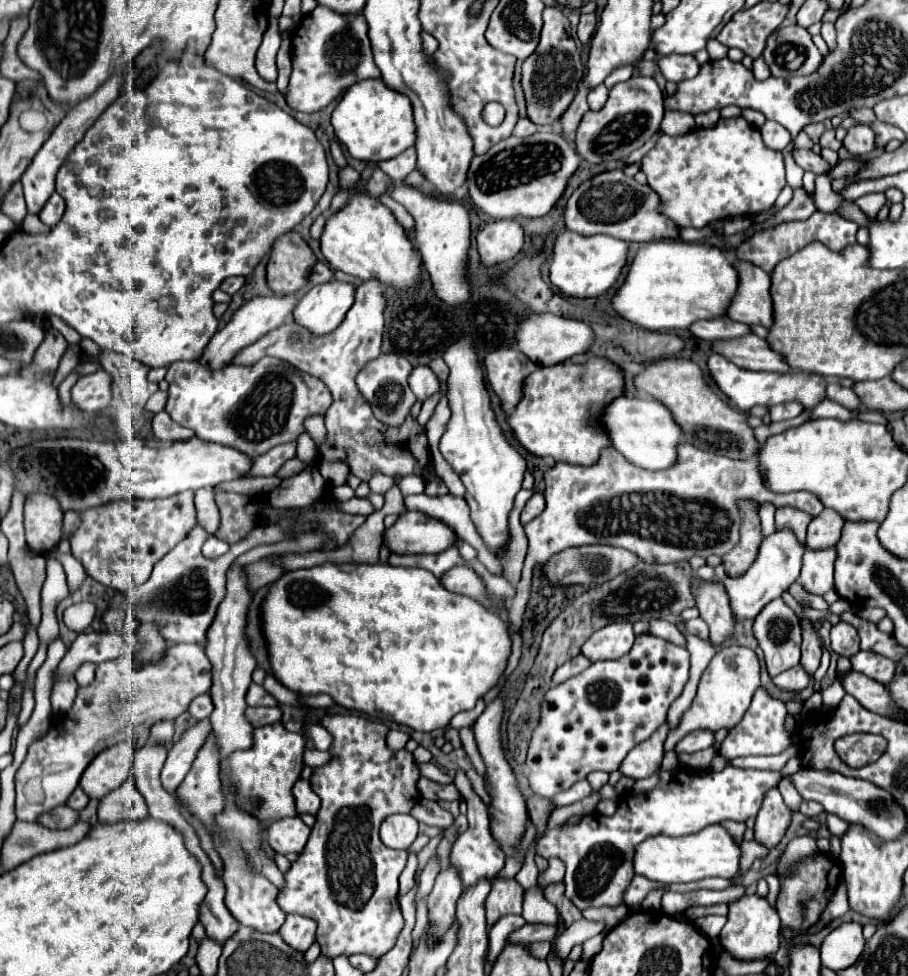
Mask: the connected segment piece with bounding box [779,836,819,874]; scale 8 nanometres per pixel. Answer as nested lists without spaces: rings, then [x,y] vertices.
[[[797,836],[797,838],[793,838],[787,844],[785,852],[783,852],[783,858],[781,858],[781,864],[779,864],[779,874],[785,874],[791,864],[795,864],[797,860],[801,860],[805,856],[811,856],[815,852],[819,852],[819,850],[817,850],[817,844],[815,844],[813,836]]]

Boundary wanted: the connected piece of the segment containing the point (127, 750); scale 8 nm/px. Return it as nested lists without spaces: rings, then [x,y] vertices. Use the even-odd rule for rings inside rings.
[[[117,744],[103,750],[83,772],[79,786],[89,798],[103,798],[111,790],[119,788],[131,774],[133,768],[133,746]]]

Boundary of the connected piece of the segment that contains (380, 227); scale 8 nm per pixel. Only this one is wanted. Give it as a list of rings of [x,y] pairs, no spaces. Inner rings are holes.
[[[369,162],[367,170],[363,170],[357,192],[347,200],[347,204],[331,214],[323,226],[323,234],[319,238],[321,252],[327,258],[329,266],[351,274],[361,280],[379,280],[385,286],[393,286],[399,290],[407,290],[417,286],[421,280],[421,260],[413,252],[405,230],[397,224],[395,216],[385,208],[375,196],[365,192],[365,184],[371,178],[373,162]]]

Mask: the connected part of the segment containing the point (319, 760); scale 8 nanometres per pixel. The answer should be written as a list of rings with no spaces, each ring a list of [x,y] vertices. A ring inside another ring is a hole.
[[[305,748],[303,752],[303,762],[311,768],[315,766],[323,766],[331,760],[331,754],[329,752],[321,752],[321,750],[315,750],[315,748]]]

